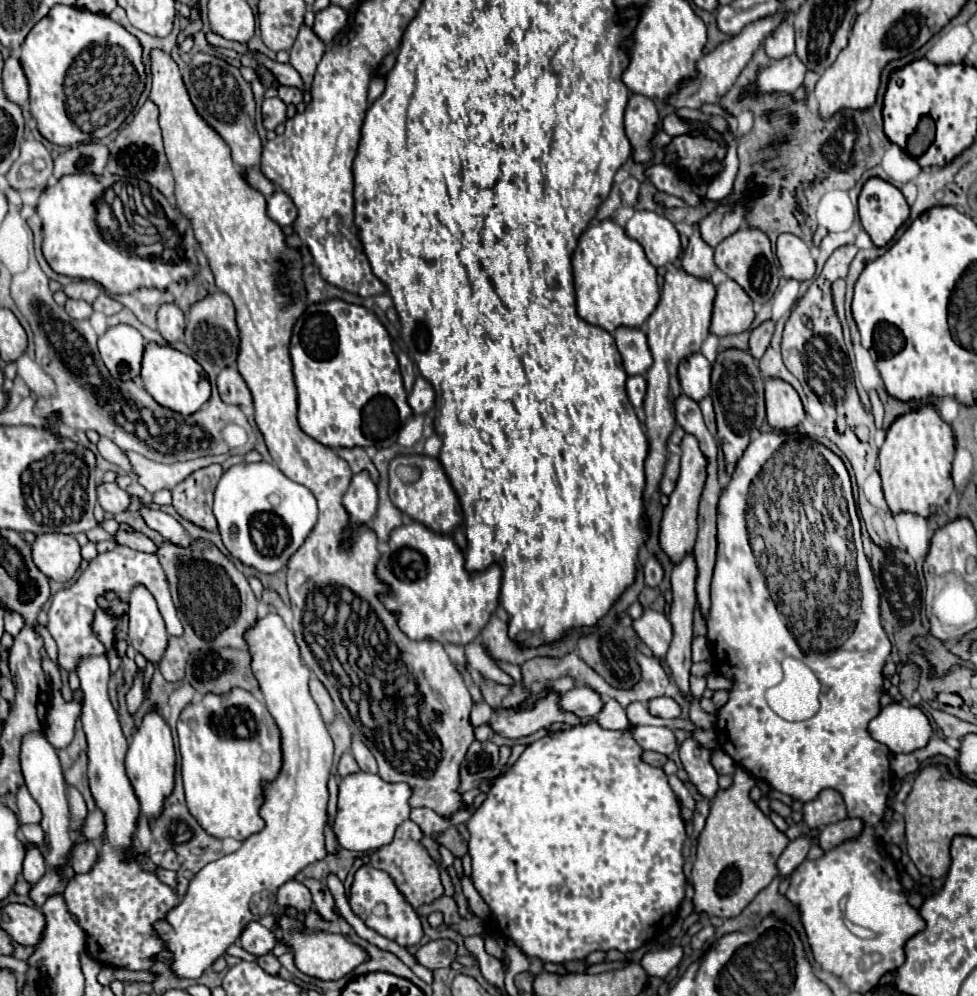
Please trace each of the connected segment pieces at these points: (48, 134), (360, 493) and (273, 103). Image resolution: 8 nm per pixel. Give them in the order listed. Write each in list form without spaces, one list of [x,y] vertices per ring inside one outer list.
[[[54,5],[28,33],[20,49],[20,63],[30,83],[30,111],[38,121],[38,131],[56,145],[78,145],[110,135],[134,111],[146,87],[146,67],[138,37],[108,15],[98,15],[80,7]]]
[[[360,471],[352,477],[352,483],[344,495],[344,507],[352,525],[362,525],[372,519],[378,505],[378,491],[368,471]]]
[[[278,97],[264,99],[262,103],[262,117],[264,117],[264,127],[266,129],[276,129],[276,125],[286,121],[286,105]]]

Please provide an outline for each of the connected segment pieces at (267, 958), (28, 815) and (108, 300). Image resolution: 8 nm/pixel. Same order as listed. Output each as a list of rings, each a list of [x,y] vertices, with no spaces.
[[[272,953],[260,955],[256,961],[258,961],[258,965],[260,965],[266,973],[270,973],[270,975],[278,975],[278,971],[280,971],[280,963],[278,963],[278,959],[276,959]]]
[[[24,785],[16,791],[16,803],[20,809],[18,817],[22,823],[38,823],[42,819],[42,811],[40,811],[38,803],[32,799],[32,795],[28,793],[28,789]]]
[[[102,293],[102,295],[92,303],[92,307],[94,307],[94,311],[100,311],[100,313],[104,313],[104,315],[114,315],[114,313],[118,313],[124,305],[118,303],[116,299],[112,299],[110,295]]]

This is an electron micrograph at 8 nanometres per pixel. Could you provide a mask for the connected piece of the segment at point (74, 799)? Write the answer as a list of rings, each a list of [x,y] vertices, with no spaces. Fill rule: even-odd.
[[[74,787],[68,789],[68,803],[70,803],[70,821],[72,821],[72,829],[80,829],[82,821],[87,816],[87,807],[85,800],[78,790]]]

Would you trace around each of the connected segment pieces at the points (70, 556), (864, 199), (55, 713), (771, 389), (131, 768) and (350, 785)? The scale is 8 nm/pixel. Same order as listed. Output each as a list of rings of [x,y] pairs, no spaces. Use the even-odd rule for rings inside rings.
[[[42,533],[32,543],[32,559],[36,567],[54,581],[68,583],[82,561],[80,545],[72,535]]]
[[[870,177],[864,183],[858,197],[858,209],[862,227],[878,247],[884,247],[896,235],[910,213],[902,191],[880,177]]]
[[[60,691],[52,693],[52,701],[48,705],[44,735],[54,749],[64,749],[70,745],[74,737],[74,721],[80,715],[80,701],[64,701]]]
[[[782,379],[766,381],[766,413],[774,429],[792,429],[804,421],[804,407],[794,387]]]
[[[152,707],[140,727],[134,733],[134,739],[128,747],[126,753],[126,773],[128,779],[136,791],[136,797],[140,801],[140,811],[146,819],[154,821],[164,807],[164,799],[172,793],[174,789],[174,763],[176,763],[176,753],[174,753],[174,743],[170,735],[170,727],[160,715],[158,707]]]
[[[358,771],[342,777],[338,787],[338,813],[332,827],[340,847],[350,851],[370,851],[388,845],[394,839],[396,827],[410,817],[410,795],[410,785],[388,783],[374,773]]]

